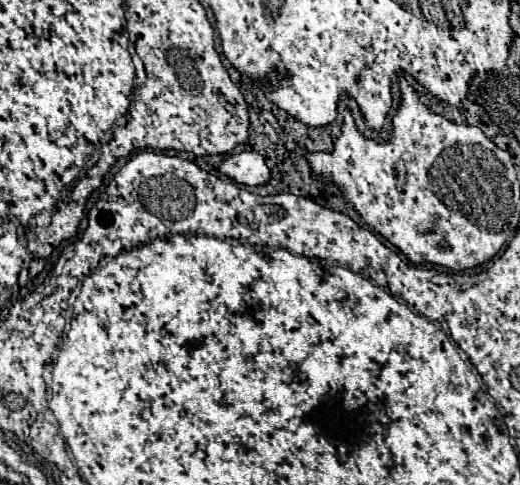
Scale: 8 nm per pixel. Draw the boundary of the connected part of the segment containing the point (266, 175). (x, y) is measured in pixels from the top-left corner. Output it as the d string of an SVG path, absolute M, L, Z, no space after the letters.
M241 152L229 156L219 170L245 186L263 186L271 180L271 170L265 164L265 158L257 152Z

